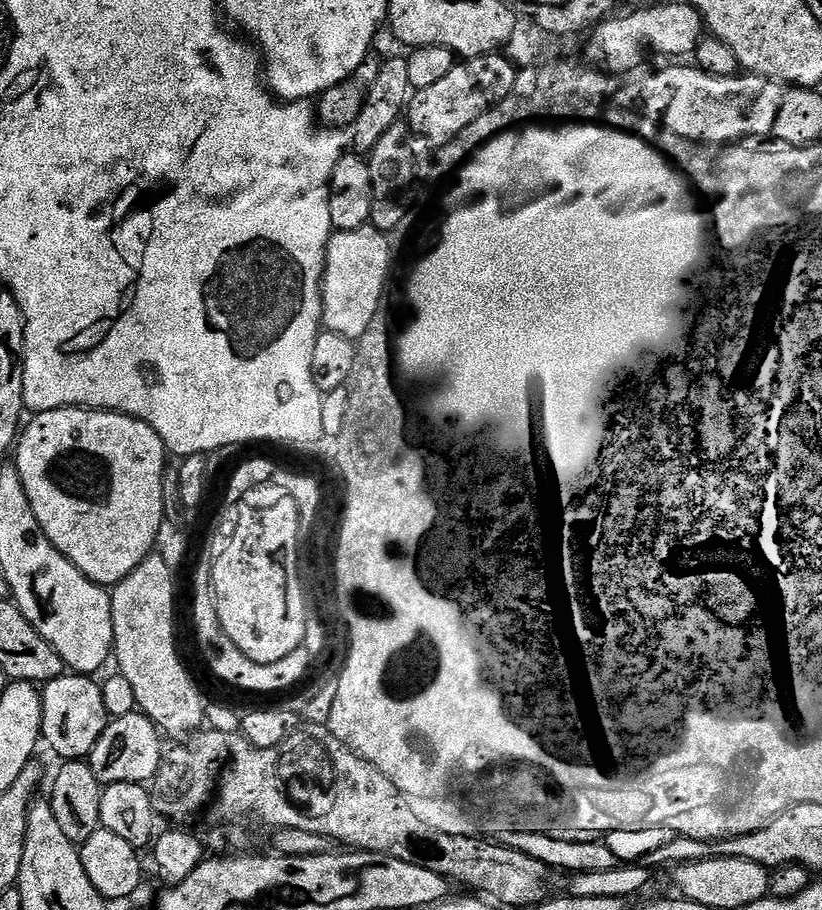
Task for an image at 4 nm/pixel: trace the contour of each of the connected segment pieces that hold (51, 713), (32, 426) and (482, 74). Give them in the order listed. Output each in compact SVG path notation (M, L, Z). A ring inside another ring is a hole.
M65 674L43 685L42 740L61 756L61 761L87 758L108 725L110 717L106 702L102 702L100 684L92 680L95 679L88 674Z
M59 408L49 412L37 412L31 419L23 425L18 437L18 443L14 448L14 463L22 478L22 486L26 486L26 498L30 498L30 506L34 506L34 518L38 518L46 538L50 538L55 548L70 562L74 562L74 566L78 566L78 570L82 570L86 578L90 578L95 584L105 586L121 584L147 556L153 555L157 547L159 527L166 520L163 470L170 459L168 449L164 447L162 438L158 438L158 434L149 424L132 416L124 416L121 412L105 412L95 408Z
M500 52L463 59L436 85L417 89L409 97L406 122L435 147L442 147L475 119L505 100L513 89L517 71L515 64Z

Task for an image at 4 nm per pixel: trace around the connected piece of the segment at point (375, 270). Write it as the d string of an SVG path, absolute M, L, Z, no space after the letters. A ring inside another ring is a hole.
M371 226L337 231L328 243L328 267L324 274L323 327L334 334L359 341L378 314L379 304L388 286L392 269L388 236Z

